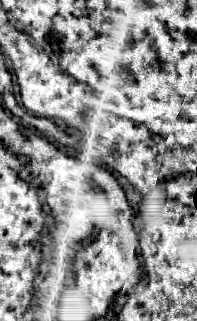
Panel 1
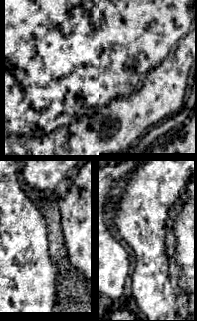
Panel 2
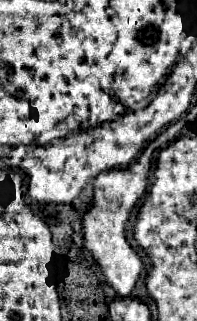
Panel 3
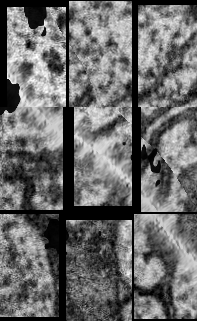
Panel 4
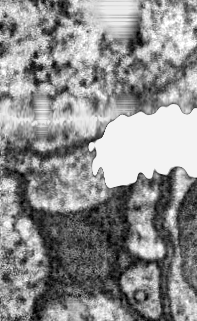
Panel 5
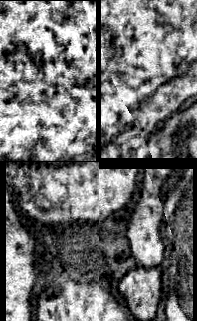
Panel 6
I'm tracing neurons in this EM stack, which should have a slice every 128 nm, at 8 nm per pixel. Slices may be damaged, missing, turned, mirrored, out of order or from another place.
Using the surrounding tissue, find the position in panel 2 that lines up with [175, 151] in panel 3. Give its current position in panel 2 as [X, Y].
[173, 143]

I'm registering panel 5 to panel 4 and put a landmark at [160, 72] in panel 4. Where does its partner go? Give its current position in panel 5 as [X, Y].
[158, 79]

